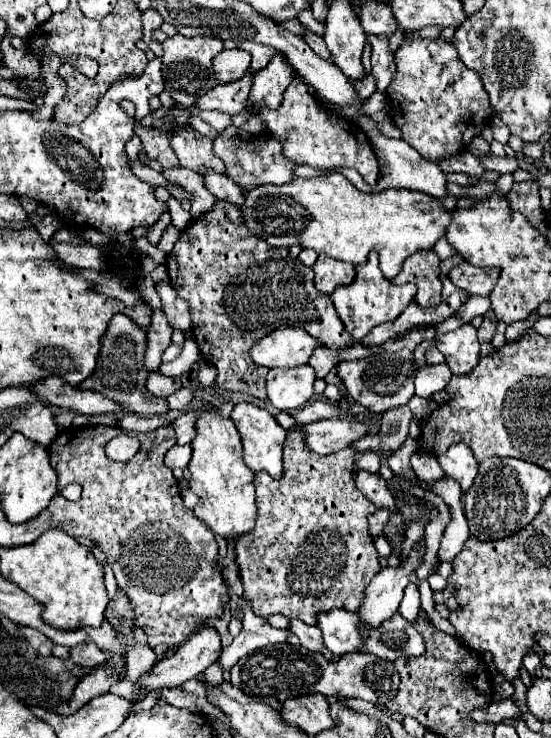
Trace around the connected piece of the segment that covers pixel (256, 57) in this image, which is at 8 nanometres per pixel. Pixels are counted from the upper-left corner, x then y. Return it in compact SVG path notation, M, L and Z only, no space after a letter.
M240 42L238 48L244 48L252 54L252 70L258 72L262 68L268 66L268 62L272 60L272 54L276 54L276 50L272 46L264 46L264 44L258 44L258 42Z

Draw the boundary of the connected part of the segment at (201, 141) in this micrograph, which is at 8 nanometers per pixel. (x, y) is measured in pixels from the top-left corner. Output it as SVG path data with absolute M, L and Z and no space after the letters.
M180 128L180 132L176 130L172 134L170 146L180 160L180 166L196 174L206 174L208 170L224 174L224 162L212 154L212 138L194 130Z

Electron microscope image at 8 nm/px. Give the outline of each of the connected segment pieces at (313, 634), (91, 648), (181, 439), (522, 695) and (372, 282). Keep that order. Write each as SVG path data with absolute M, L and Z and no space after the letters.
M290 620L290 630L300 638L302 646L308 648L310 652L318 652L318 654L322 654L324 658L328 658L328 660L332 660L332 662L336 662L336 660L340 658L340 656L332 654L332 652L324 646L324 642L322 642L322 632L320 632L318 626L308 626L308 624L300 622L300 620Z
M84 642L80 646L74 646L70 650L70 658L78 664L78 666L86 666L86 668L96 668L100 664L106 662L106 652L102 652L94 642Z
M188 410L186 414L182 414L172 426L176 430L178 436L178 444L190 444L196 436L196 418L200 416L198 410Z
M516 678L516 680L512 682L512 686L514 686L514 696L512 696L514 704L516 704L522 712L528 712L528 706L526 706L526 686L522 684L520 678Z
M372 252L364 266L356 266L356 282L352 282L352 286L336 288L330 298L348 334L360 342L374 326L398 318L404 312L404 308L414 300L414 296L416 296L416 286L412 284L396 286L382 276L382 270L378 266L378 254Z

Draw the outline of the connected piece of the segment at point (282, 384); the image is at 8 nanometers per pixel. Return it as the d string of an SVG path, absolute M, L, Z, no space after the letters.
M296 366L292 370L274 368L266 376L266 390L270 402L284 412L292 412L304 408L312 398L314 384L314 368L312 366Z

